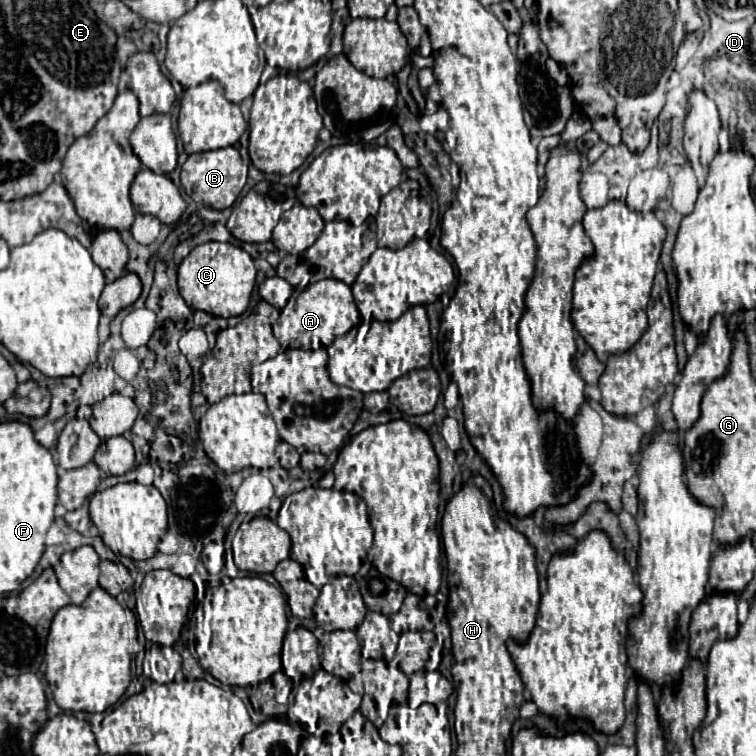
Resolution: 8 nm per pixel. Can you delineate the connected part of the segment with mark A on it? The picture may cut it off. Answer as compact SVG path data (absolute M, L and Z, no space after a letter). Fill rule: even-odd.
M329 278L307 286L296 297L295 304L289 302L280 311L280 317L272 326L272 330L283 350L298 349L300 345L304 350L317 350L322 346L329 347L335 338L347 334L359 322L361 314L355 306L351 286L343 284L341 280Z

